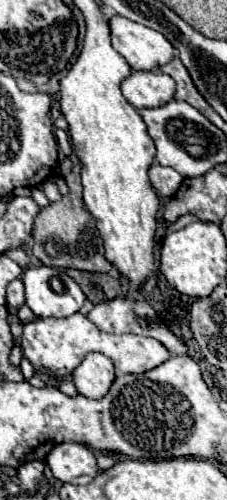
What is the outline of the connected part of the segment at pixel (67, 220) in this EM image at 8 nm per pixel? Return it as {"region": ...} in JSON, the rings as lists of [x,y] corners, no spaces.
{"region":[[[70,156],[70,158],[74,164],[72,172],[66,174],[66,180],[70,180],[70,194],[38,212],[34,220],[34,230],[32,230],[32,236],[34,236],[32,252],[46,266],[78,268],[88,272],[110,272],[112,264],[104,260],[102,240],[96,230],[96,224],[92,216],[88,216],[88,212],[82,208],[84,204],[82,204],[82,184],[80,184],[80,162],[76,160],[76,156]]]}

